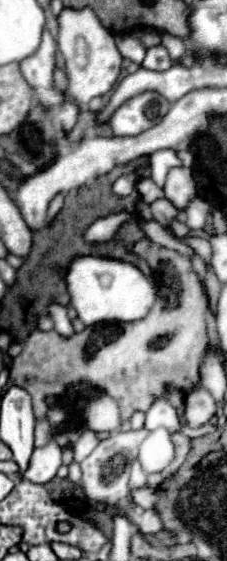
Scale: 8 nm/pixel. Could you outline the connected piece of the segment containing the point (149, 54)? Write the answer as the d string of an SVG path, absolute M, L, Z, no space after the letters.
M159 44L159 46L147 48L145 58L141 62L141 68L147 68L147 70L165 70L165 68L171 68L171 64L173 64L173 60L171 60L169 52Z

